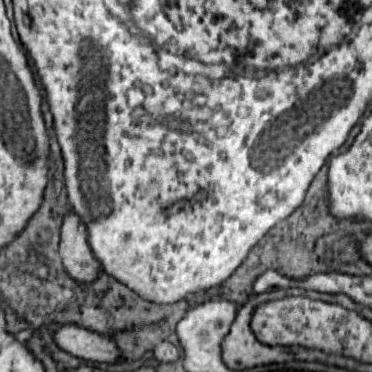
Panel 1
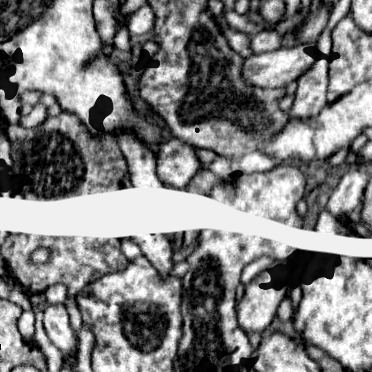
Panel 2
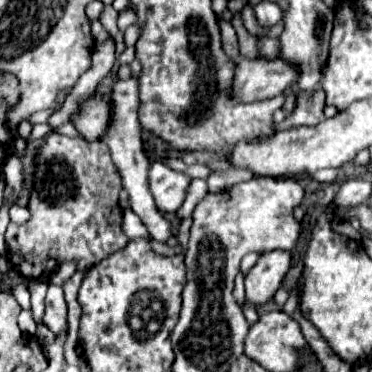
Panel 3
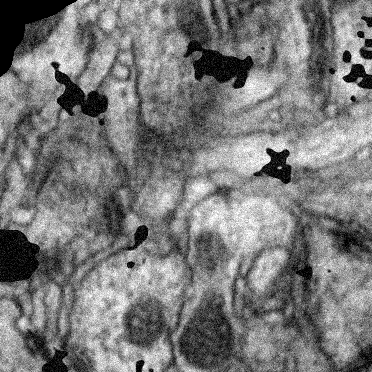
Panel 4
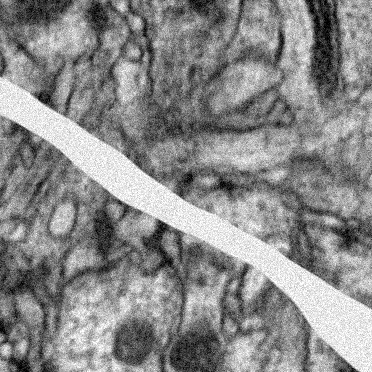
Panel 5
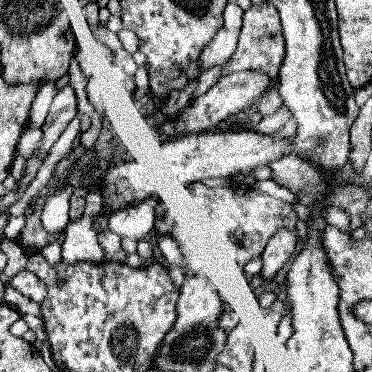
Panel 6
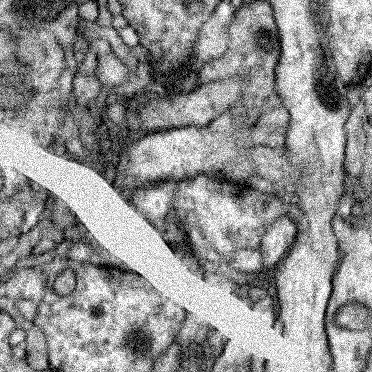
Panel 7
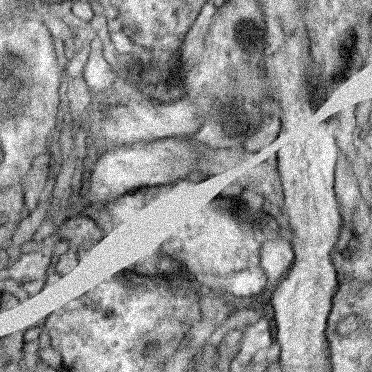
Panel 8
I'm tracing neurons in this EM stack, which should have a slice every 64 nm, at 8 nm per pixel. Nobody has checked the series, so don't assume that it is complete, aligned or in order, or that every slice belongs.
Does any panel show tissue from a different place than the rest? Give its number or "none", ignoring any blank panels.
1

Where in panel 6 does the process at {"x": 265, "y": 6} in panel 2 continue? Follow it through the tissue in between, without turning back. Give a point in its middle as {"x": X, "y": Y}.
{"x": 262, "y": 43}

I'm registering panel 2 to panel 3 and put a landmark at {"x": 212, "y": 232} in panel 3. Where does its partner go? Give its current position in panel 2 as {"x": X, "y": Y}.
{"x": 210, "y": 247}

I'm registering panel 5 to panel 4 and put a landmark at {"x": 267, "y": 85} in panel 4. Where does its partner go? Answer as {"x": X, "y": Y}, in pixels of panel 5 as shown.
{"x": 275, "y": 73}

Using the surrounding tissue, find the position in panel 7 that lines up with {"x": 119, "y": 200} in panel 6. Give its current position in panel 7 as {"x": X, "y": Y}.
{"x": 149, "y": 170}

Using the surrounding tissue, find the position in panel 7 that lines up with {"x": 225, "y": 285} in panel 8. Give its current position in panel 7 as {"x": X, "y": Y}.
{"x": 228, "y": 262}

